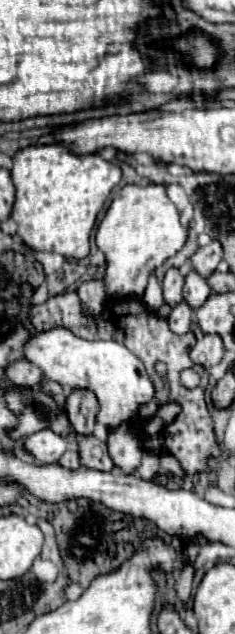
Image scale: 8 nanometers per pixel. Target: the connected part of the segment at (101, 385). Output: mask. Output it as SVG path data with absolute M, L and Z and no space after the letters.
M52 329L30 339L30 345L26 345L26 359L60 385L92 391L100 403L98 421L106 427L128 423L140 413L138 409L148 405L156 395L144 363L120 341L86 341L72 335L68 329Z

